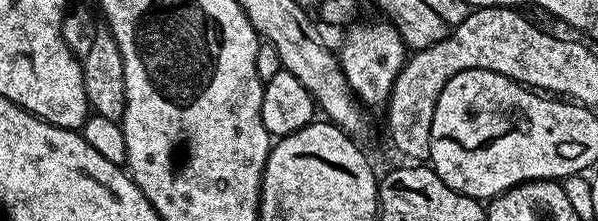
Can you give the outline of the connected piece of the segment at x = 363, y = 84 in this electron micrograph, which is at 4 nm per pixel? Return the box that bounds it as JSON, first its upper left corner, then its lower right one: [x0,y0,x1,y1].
[338,20,406,106]

